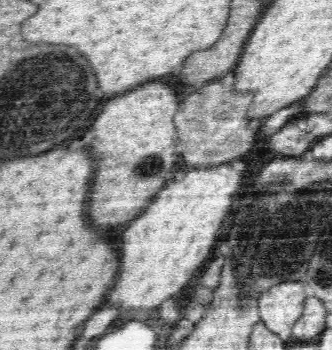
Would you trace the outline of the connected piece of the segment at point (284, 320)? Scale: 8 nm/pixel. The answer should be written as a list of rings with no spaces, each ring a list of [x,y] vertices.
[[[286,282],[264,291],[257,302],[261,321],[270,332],[290,330],[300,318],[308,297],[300,282]]]

